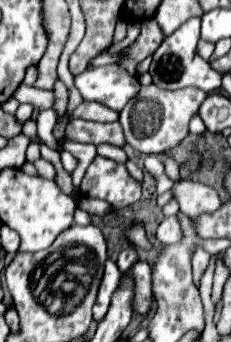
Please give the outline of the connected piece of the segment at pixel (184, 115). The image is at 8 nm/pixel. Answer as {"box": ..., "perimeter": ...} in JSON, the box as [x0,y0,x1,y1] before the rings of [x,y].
{"box":[120,87,208,155],"perimeter":[[[140,87],[138,95],[126,103],[120,111],[120,123],[124,129],[126,143],[144,155],[160,155],[168,153],[188,137],[188,123],[198,113],[198,107],[208,97],[206,91],[198,87],[184,87],[178,91],[168,91],[162,87]]]}

